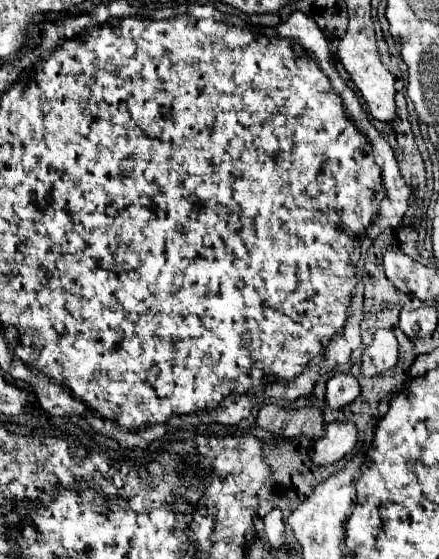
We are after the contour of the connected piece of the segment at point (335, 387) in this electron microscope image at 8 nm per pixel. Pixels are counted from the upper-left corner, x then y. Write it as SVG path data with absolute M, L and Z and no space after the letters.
M335 374L327 382L325 392L325 404L331 410L339 410L347 404L351 404L359 396L359 382L351 374Z

